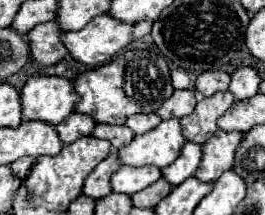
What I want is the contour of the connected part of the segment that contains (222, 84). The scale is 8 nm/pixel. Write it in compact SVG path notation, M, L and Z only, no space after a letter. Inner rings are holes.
M223 70L203 72L203 74L197 78L195 88L197 88L199 92L203 92L205 96L211 96L211 94L215 94L215 92L219 92L219 90L227 90L227 88L229 88L229 80L231 80L231 76L229 76L227 72L223 72Z

